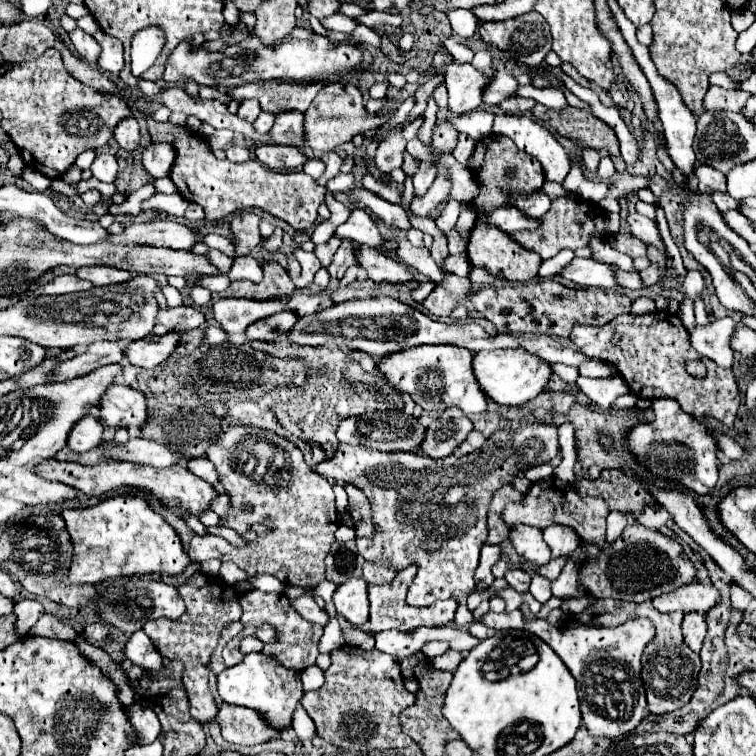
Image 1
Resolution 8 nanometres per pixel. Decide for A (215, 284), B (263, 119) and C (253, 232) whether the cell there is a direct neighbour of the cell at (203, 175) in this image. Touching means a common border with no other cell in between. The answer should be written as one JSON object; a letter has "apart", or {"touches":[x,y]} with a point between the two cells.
{"A":"apart","B":"apart","C":{"touches":[237,211]}}

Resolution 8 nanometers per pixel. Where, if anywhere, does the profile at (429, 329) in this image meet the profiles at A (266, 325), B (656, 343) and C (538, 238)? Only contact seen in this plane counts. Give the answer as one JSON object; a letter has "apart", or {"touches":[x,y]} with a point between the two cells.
{"A":{"touches":[291,327]},"B":{"touches":[581,352]},"C":"apart"}

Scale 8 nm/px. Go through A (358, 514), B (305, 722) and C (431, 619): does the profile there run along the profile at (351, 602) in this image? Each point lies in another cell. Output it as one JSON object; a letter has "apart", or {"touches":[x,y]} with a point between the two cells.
{"A":"apart","B":"apart","C":{"touches":[369,604]}}

